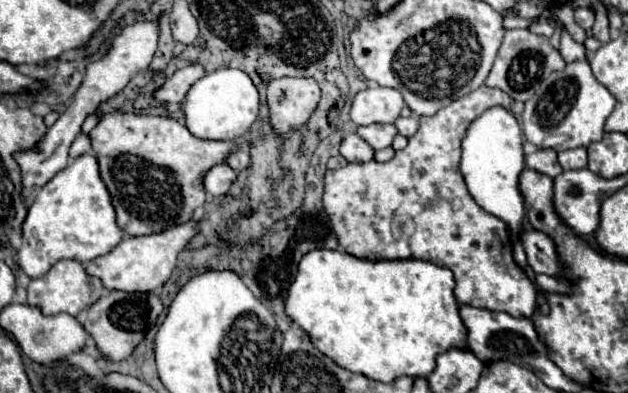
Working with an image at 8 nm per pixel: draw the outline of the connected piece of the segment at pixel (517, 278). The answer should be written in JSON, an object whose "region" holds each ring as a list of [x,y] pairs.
{"region":[[[481,85],[477,91],[455,99],[449,107],[437,111],[437,115],[421,117],[419,129],[409,137],[409,145],[395,151],[395,157],[387,163],[347,163],[345,167],[331,169],[325,173],[325,193],[323,207],[333,225],[335,237],[341,249],[353,257],[379,261],[379,259],[423,259],[447,267],[455,273],[455,297],[459,305],[481,307],[489,311],[505,311],[513,317],[531,317],[535,313],[535,285],[525,275],[521,267],[513,261],[513,247],[507,225],[483,211],[471,197],[463,175],[459,171],[461,159],[461,139],[469,123],[479,117],[485,109],[501,105],[509,109],[513,99],[503,91]]]}

